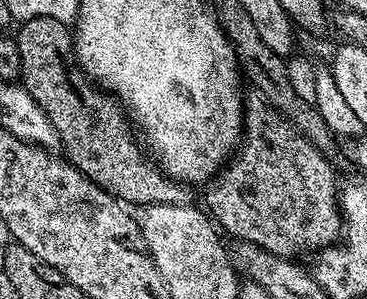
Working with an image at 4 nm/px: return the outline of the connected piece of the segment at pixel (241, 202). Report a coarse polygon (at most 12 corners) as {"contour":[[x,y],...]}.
{"contour":[[261,99],[209,182],[223,234],[278,257],[337,242],[327,154]]}

